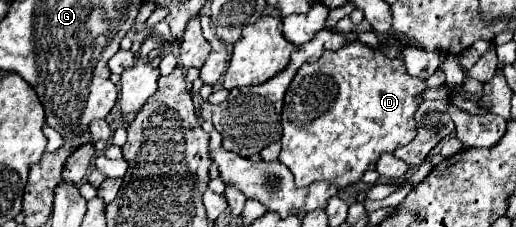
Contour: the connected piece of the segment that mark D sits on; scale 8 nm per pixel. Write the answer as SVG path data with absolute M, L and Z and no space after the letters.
M359 40L347 44L339 52L323 52L313 64L303 64L291 80L283 98L283 136L279 162L295 176L295 186L303 188L315 180L335 184L339 190L359 182L367 170L373 170L383 152L395 152L415 136L415 112L421 104L421 94L427 84L413 78L403 68L401 58L387 58L381 50L363 46Z

